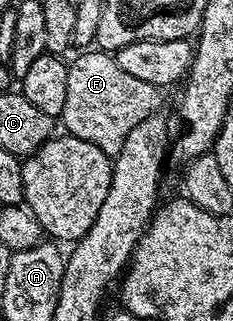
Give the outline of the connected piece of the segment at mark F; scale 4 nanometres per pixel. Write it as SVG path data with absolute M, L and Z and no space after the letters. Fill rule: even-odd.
M108 52L78 53L81 54L74 61L68 62L67 103L63 103L60 124L65 124L68 136L87 139L87 143L95 143L103 152L115 155L123 147L123 139L131 135L131 129L158 112L158 86L127 75L116 56Z

